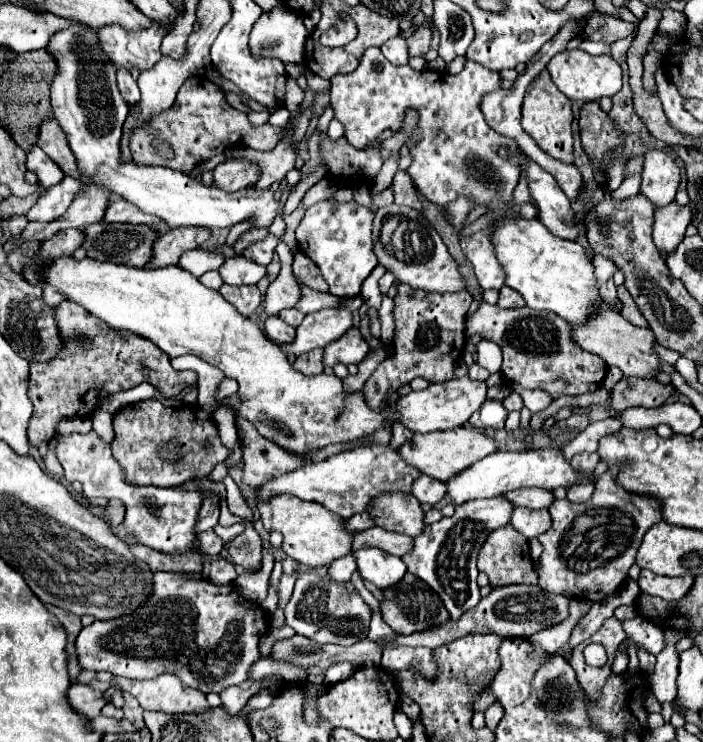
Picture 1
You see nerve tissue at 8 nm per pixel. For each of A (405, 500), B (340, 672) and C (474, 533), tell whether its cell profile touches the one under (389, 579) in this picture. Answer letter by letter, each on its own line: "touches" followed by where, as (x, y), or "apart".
A: apart
B: apart
C: touches (404, 564)

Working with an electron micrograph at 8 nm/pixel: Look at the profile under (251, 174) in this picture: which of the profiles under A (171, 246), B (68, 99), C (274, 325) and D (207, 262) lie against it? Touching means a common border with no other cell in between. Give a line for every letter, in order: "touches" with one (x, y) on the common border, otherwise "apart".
A: apart
B: touches (226, 190)
C: apart
D: apart

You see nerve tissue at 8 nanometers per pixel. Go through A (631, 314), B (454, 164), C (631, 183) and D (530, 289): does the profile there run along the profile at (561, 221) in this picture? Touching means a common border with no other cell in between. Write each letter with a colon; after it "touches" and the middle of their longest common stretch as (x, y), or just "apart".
A: apart
B: touches (518, 162)
C: apart
D: touches (551, 231)

